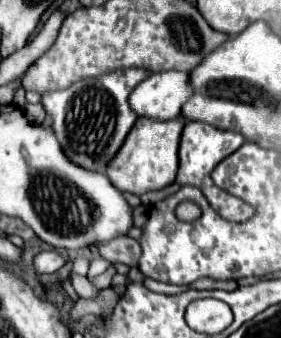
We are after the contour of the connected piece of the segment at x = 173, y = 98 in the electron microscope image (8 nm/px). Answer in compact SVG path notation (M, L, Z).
M176 69L160 71L152 73L130 93L130 107L138 117L146 115L164 121L176 119L192 93L190 73Z

